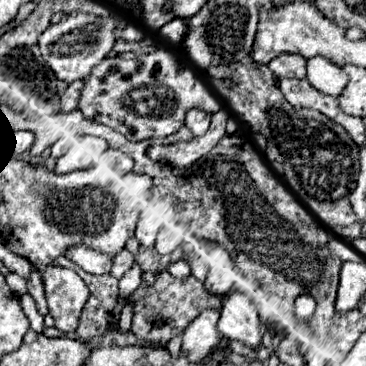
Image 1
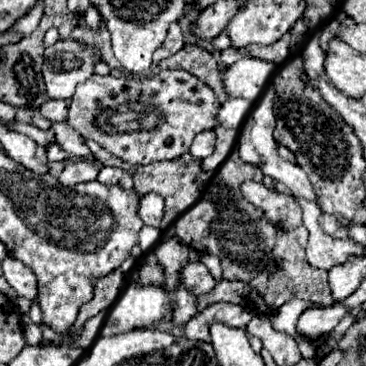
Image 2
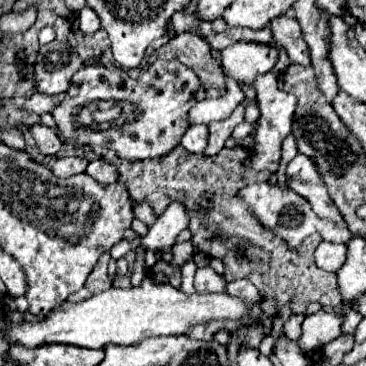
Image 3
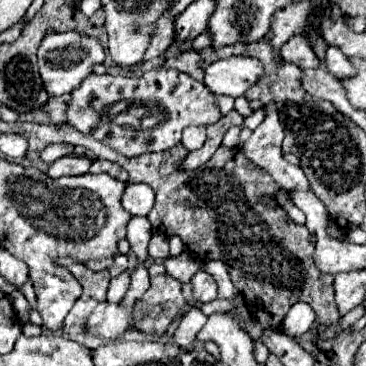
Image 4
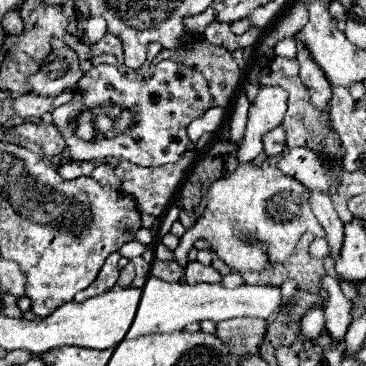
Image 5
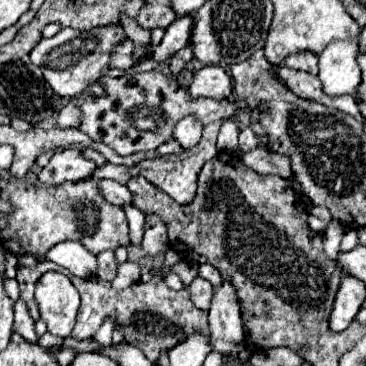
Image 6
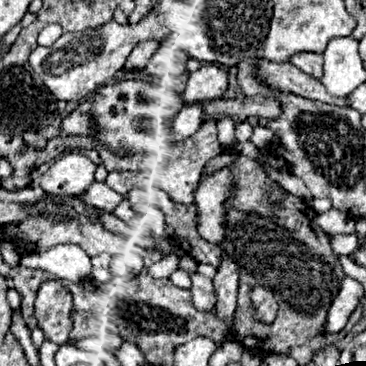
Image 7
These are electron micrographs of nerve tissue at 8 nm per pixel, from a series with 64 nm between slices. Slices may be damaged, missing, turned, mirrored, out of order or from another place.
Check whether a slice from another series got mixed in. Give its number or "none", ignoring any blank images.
none

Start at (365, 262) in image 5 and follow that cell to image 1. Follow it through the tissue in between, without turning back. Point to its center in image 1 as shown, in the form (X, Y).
(355, 279)

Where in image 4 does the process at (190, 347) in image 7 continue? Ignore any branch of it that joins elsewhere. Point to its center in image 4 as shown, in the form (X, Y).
(186, 331)

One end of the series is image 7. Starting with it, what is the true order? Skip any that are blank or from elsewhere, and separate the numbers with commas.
7, 6, 1, 4, 2, 3, 5

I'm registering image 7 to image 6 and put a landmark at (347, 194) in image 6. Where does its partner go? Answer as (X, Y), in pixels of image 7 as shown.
(348, 189)

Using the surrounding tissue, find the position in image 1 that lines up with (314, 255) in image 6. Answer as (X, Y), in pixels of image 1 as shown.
(319, 242)

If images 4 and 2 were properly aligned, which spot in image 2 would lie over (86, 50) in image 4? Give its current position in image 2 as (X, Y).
(90, 53)

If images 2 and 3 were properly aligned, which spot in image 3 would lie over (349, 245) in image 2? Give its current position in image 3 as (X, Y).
(355, 250)

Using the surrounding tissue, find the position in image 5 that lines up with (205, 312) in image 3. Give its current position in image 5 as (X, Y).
(198, 308)

